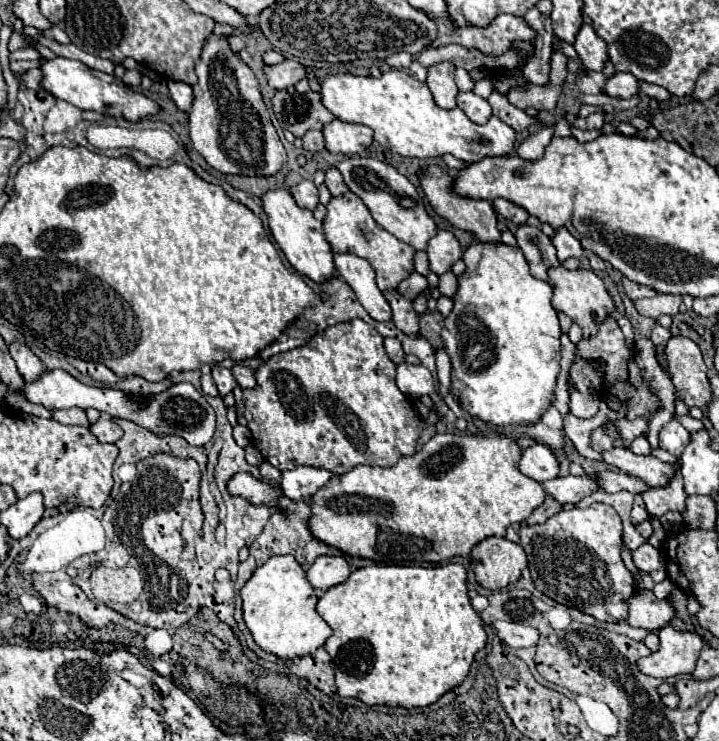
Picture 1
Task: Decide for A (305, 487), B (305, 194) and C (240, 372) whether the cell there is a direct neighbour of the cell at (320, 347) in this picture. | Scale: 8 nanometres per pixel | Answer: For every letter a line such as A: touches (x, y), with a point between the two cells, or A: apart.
A: touches (313, 466)
B: apart
C: touches (255, 380)

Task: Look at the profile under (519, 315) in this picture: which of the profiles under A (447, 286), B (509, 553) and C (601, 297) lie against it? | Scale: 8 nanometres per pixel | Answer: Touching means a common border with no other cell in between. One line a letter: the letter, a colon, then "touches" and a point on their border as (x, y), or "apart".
A: touches (457, 287)
B: apart
C: touches (551, 299)

